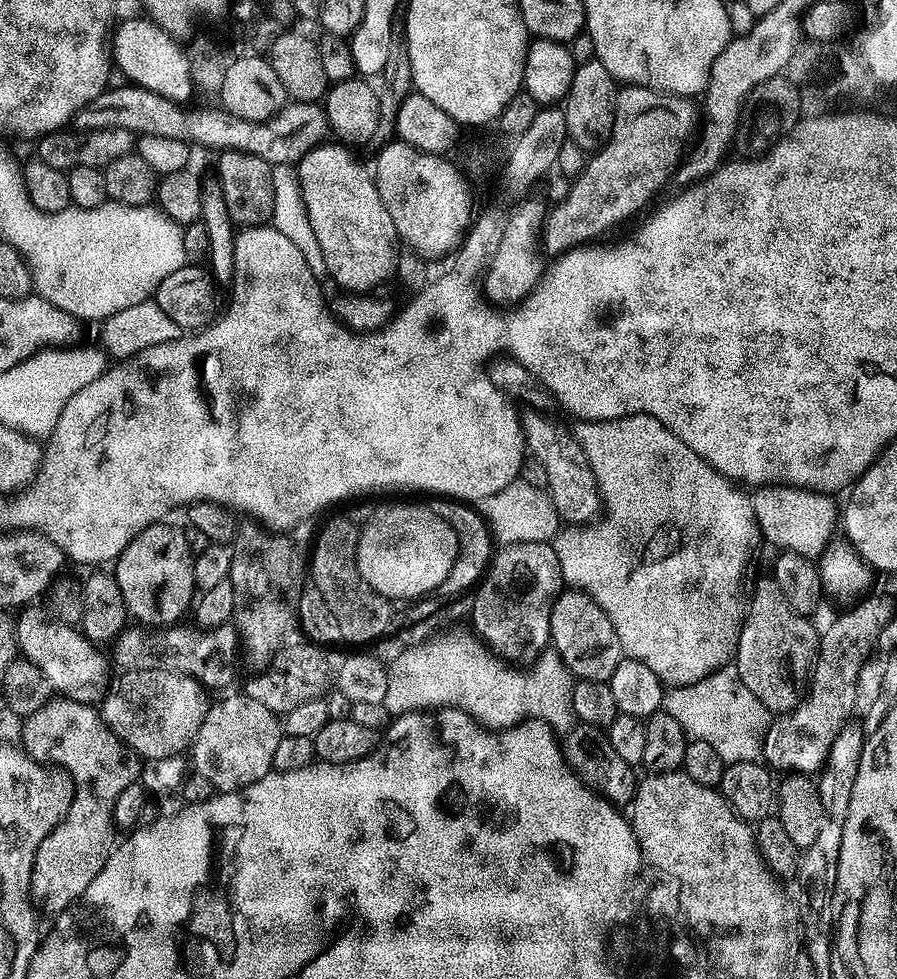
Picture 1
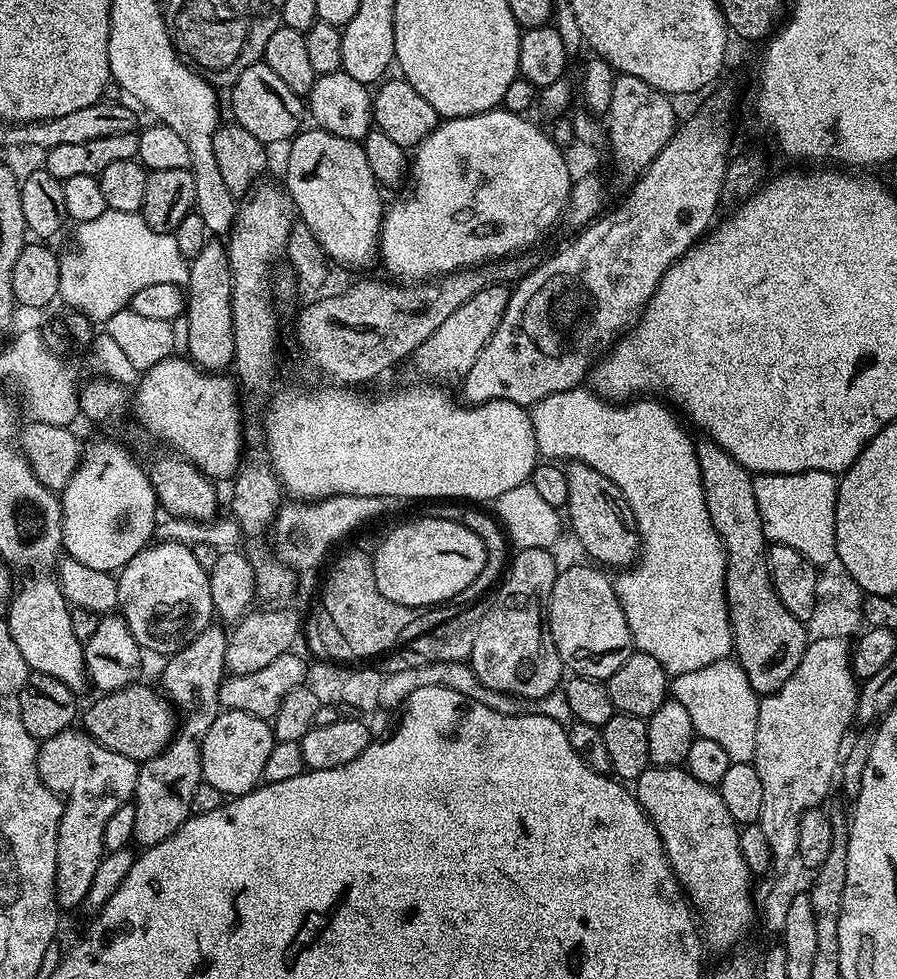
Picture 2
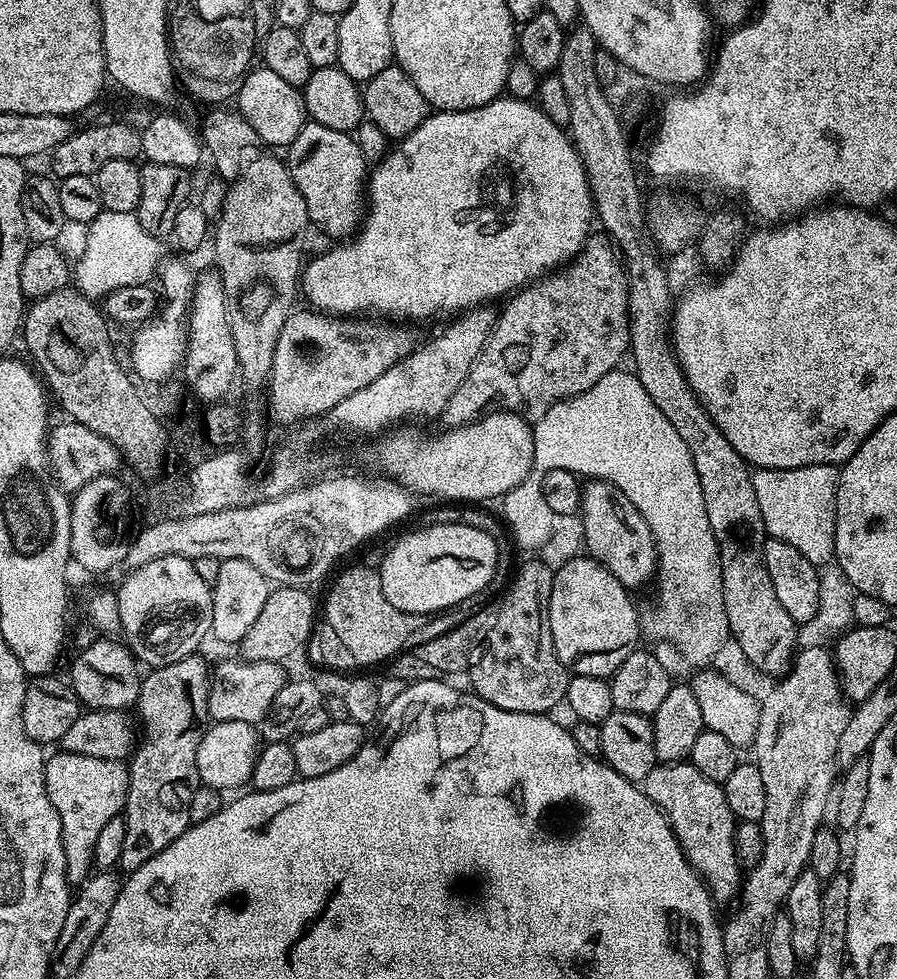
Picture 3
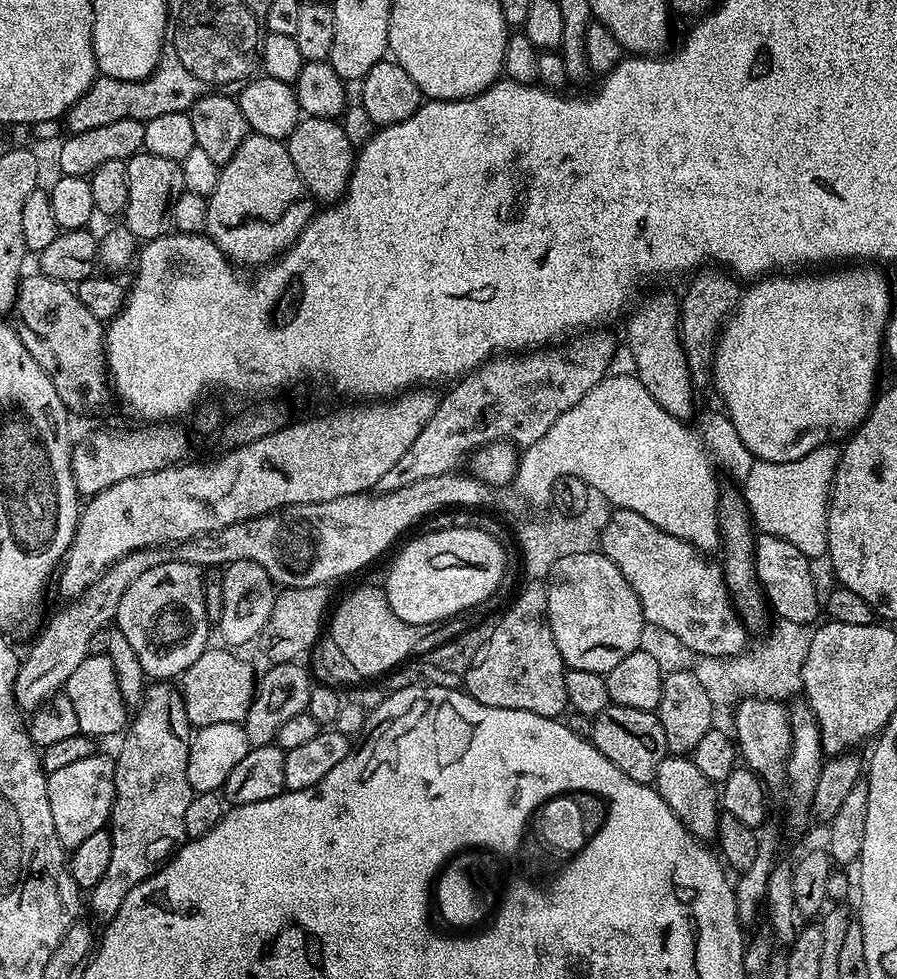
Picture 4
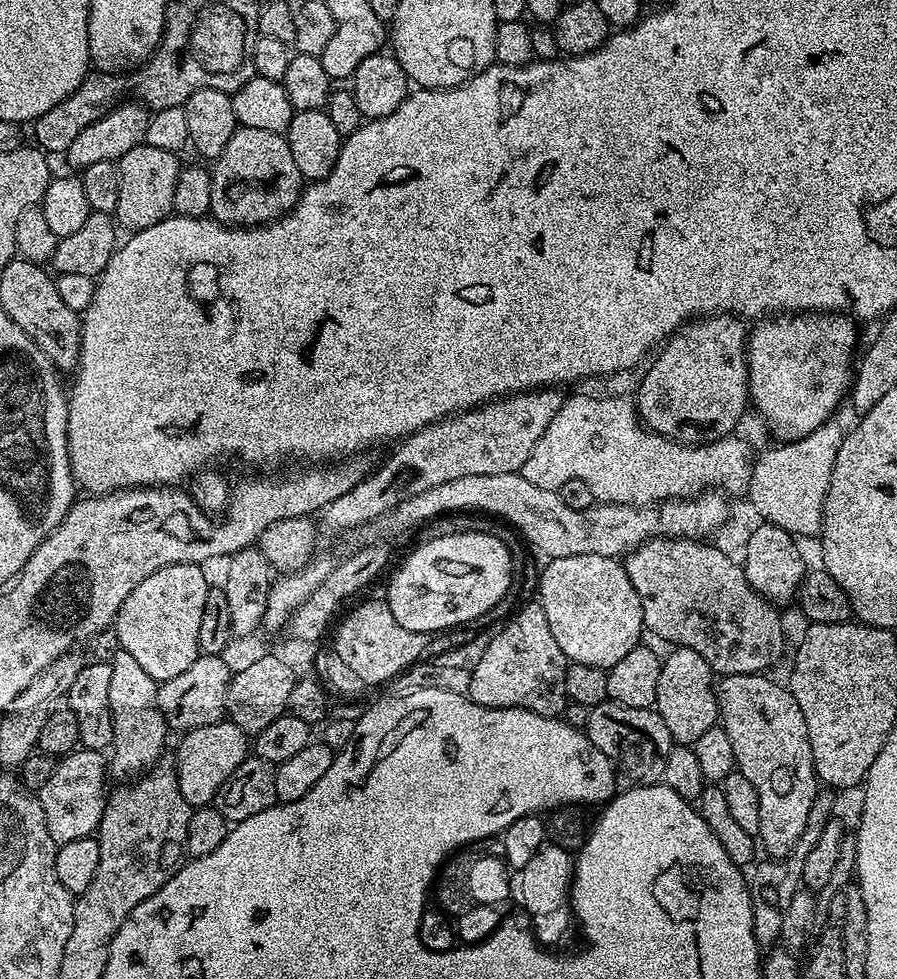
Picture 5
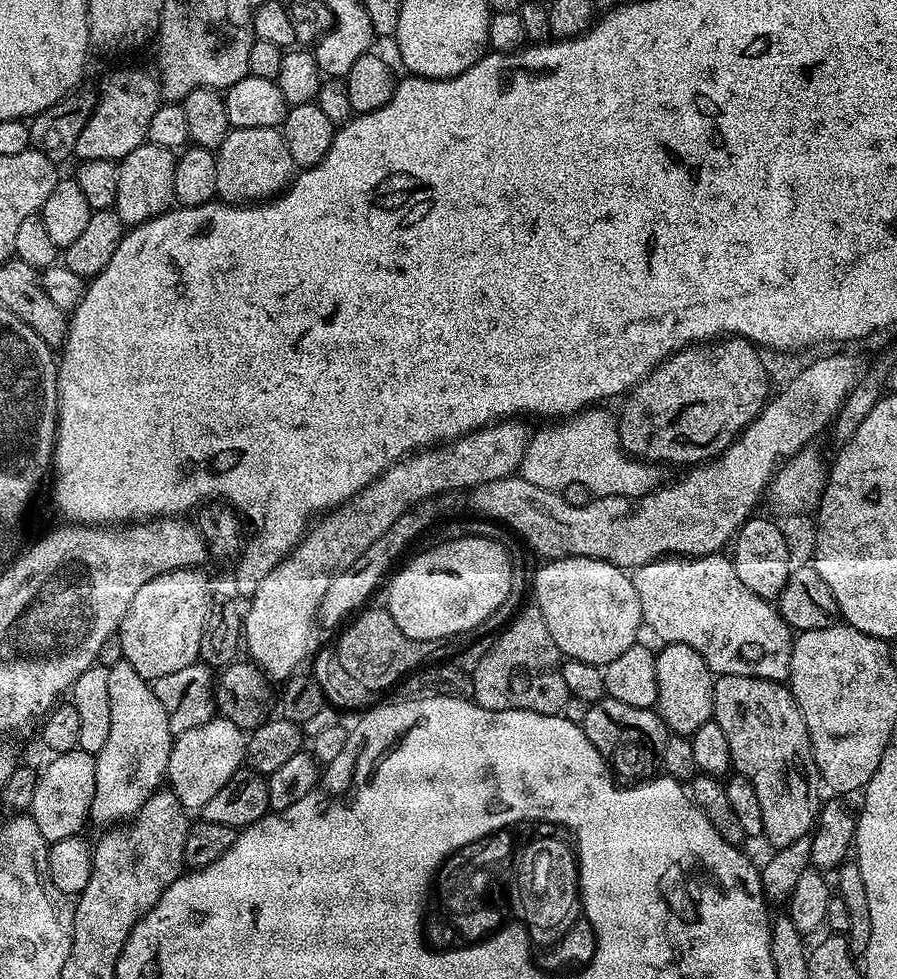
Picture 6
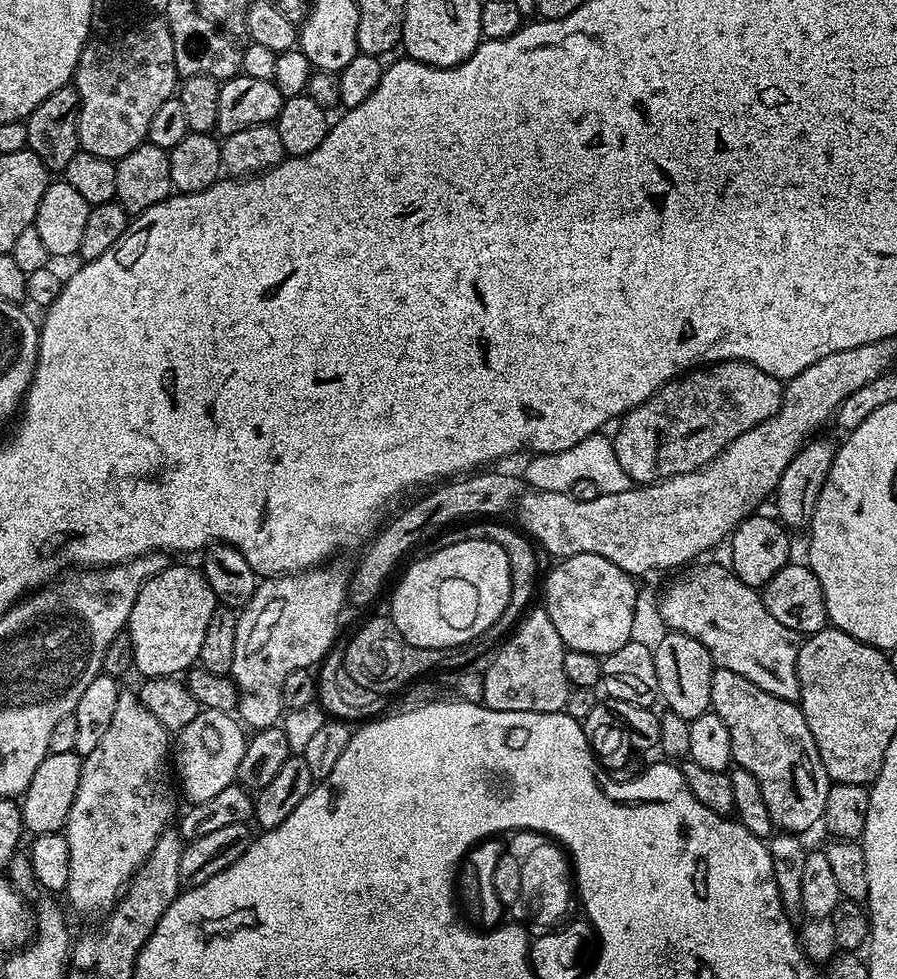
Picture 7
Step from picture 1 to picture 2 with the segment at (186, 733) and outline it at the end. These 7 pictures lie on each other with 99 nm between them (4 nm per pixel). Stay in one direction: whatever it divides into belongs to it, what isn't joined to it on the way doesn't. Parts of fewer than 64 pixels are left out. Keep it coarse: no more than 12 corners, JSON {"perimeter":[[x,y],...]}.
{"perimeter":[[144,682],[103,693],[83,731],[141,764],[175,736],[175,707]]}

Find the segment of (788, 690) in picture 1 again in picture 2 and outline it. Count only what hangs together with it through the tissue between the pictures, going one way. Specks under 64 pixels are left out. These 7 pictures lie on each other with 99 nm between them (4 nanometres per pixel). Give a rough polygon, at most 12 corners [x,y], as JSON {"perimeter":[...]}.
{"perimeter":[[695,446],[728,555],[734,656],[776,692],[810,643],[768,569],[753,473]]}

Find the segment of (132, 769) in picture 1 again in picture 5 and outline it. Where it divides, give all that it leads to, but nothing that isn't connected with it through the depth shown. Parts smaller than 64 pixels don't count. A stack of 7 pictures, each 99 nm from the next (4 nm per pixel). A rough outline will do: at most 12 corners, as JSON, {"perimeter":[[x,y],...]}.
{"perimeter":[[81,747],[38,799],[58,846],[99,829],[105,757]]}

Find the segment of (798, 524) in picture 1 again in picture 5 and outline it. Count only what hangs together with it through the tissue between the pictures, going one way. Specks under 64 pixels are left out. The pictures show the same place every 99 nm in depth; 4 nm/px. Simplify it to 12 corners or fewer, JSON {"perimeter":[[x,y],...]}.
{"perimeter":[[854,406],[755,457],[746,496],[761,521],[819,537]]}

